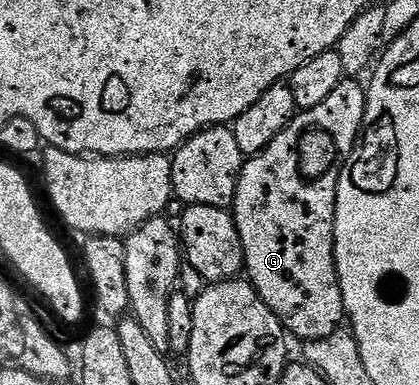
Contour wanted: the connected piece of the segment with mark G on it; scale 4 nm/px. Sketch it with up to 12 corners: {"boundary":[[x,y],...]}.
{"boundary":[[346,79],[241,166],[244,276],[290,338],[346,320],[333,236]]}

